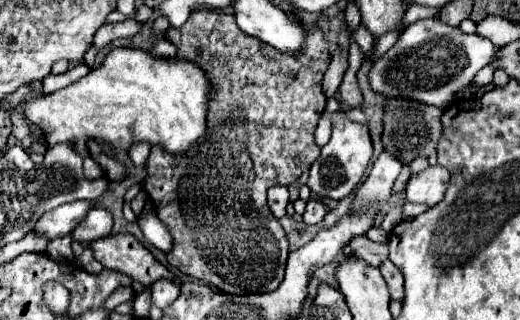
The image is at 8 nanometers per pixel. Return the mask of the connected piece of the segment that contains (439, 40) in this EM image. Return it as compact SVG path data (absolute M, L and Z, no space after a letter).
M436 18L410 24L400 40L370 68L370 86L386 98L412 98L446 110L454 100L454 92L472 84L478 70L488 66L496 54L496 46L478 34L464 34Z

